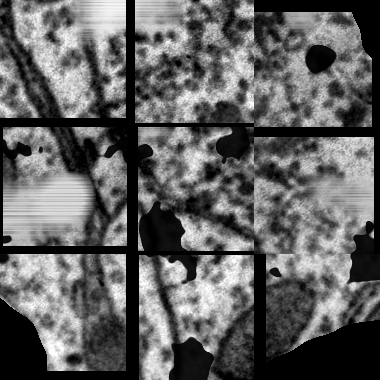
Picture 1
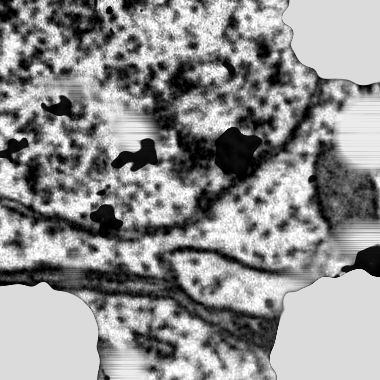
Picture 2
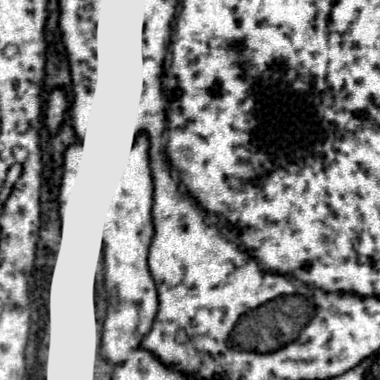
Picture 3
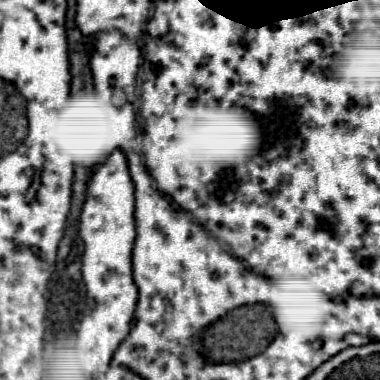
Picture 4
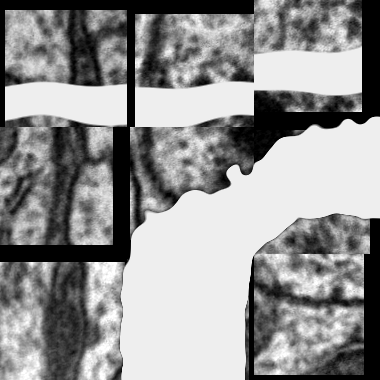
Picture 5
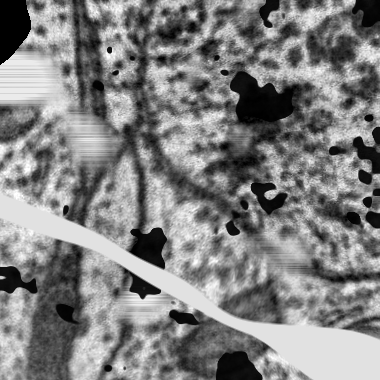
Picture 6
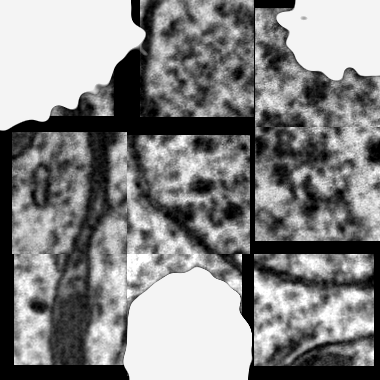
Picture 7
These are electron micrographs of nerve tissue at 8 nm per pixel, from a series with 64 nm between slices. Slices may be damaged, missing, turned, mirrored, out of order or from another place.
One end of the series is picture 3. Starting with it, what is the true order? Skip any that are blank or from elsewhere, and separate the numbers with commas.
3, 5, 4, 6, 2, 1, 7

